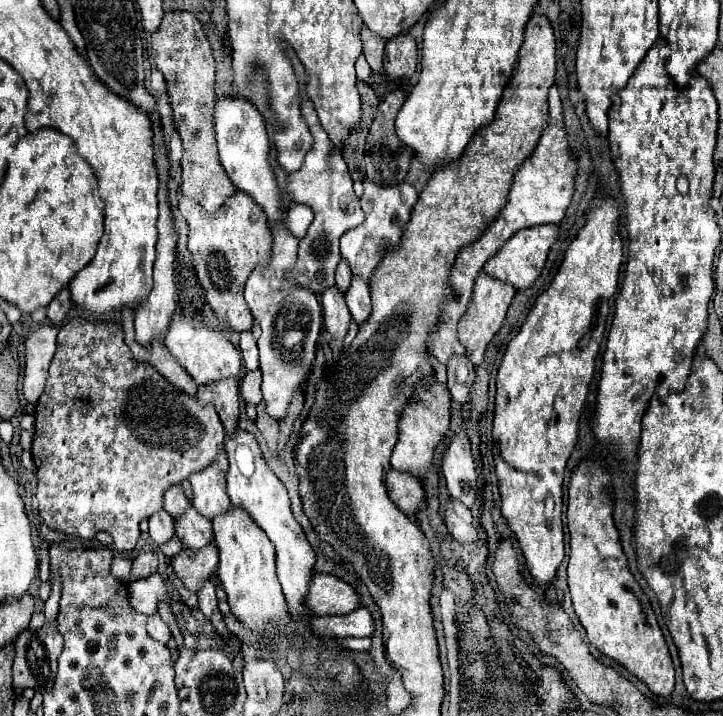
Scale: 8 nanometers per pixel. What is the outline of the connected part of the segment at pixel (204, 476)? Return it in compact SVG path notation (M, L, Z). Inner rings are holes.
M226 452L218 454L218 460L204 468L202 472L194 472L188 480L194 490L194 508L206 516L214 518L226 508L230 508L230 498L226 494L226 470L228 470L228 460Z

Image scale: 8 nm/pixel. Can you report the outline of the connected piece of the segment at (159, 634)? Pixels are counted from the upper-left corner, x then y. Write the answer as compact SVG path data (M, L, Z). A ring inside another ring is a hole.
M160 614L148 616L148 624L146 624L146 628L148 628L148 634L150 634L154 640L162 642L162 644L166 644L166 642L170 640L170 630L168 630L168 624L160 618Z

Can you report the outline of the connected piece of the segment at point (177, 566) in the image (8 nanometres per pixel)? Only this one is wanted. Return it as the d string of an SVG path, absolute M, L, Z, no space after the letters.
M210 542L206 548L198 552L194 552L192 548L184 548L180 554L172 558L172 568L176 576L192 592L196 592L198 586L210 578L210 574L216 570L216 564L218 564L218 552L214 542Z

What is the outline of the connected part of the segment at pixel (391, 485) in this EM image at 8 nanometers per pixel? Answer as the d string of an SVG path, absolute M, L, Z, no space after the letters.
M388 472L386 474L386 488L392 498L392 502L406 512L406 516L412 516L418 506L424 500L422 484L416 476L406 476L406 472Z

